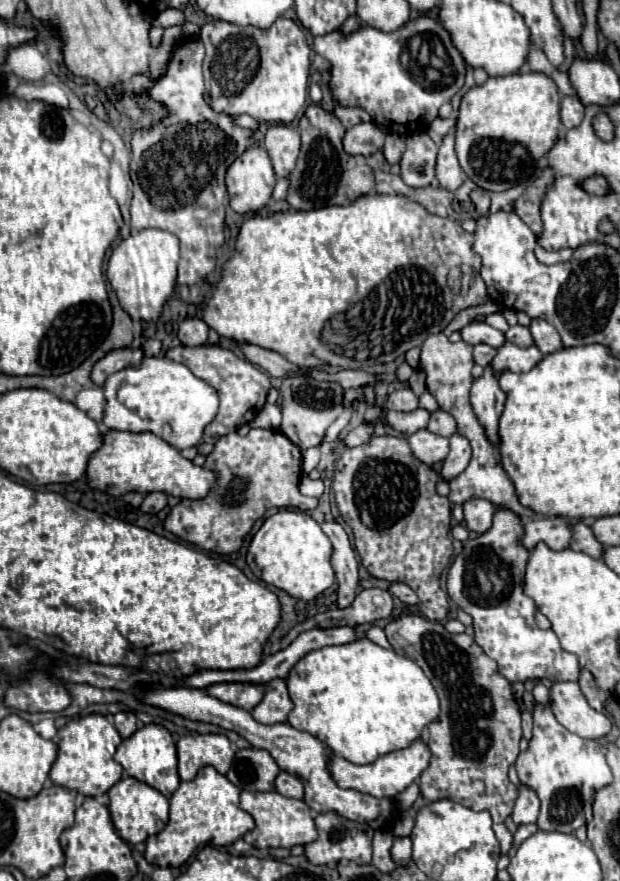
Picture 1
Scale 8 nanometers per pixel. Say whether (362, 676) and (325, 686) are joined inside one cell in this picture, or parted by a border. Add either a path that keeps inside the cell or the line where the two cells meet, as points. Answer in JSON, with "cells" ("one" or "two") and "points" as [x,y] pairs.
{"cells":"one","points":[[357,690]]}

